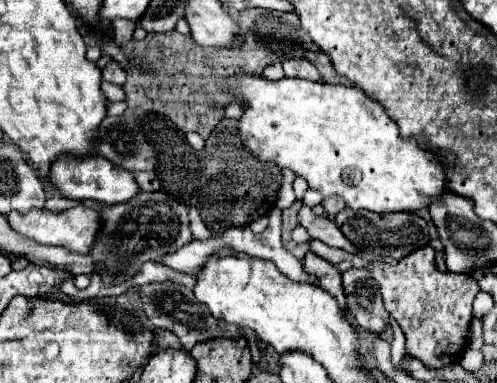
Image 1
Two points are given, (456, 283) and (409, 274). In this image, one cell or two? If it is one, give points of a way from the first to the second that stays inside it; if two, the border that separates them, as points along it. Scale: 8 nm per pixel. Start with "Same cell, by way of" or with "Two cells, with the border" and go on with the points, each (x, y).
Same cell, by way of (457, 283), (455, 295), (428, 300)

